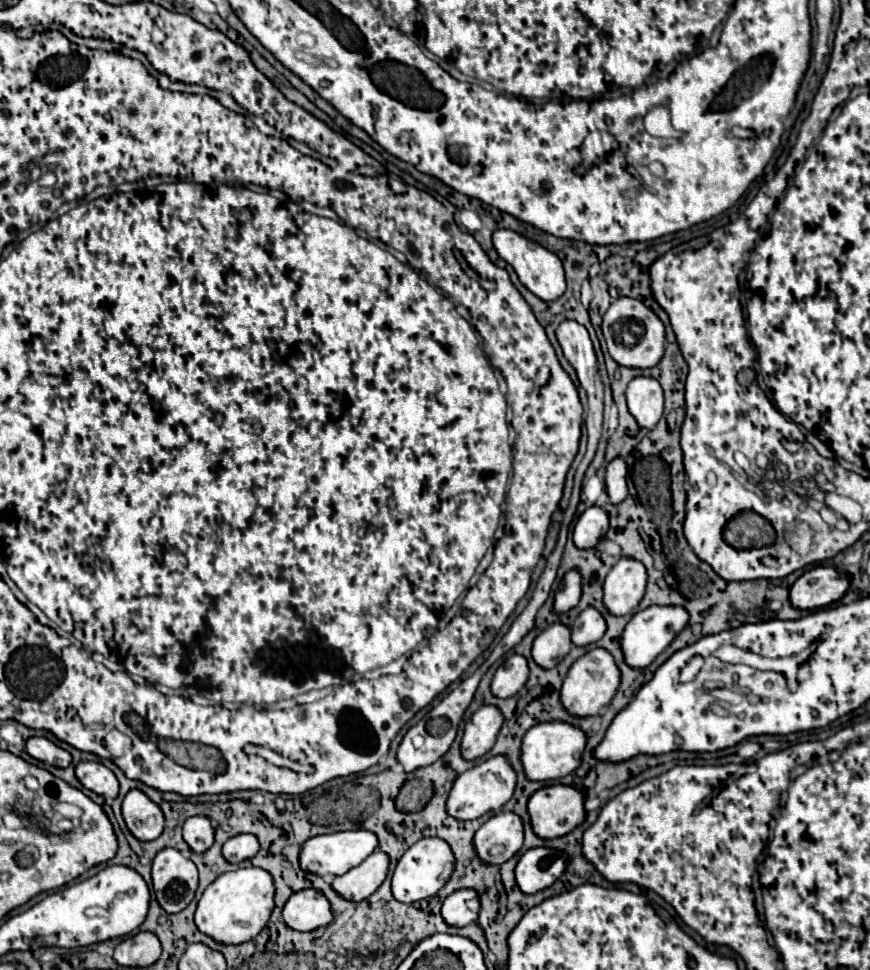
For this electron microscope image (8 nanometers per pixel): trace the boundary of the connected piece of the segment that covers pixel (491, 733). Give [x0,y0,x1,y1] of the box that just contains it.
[460,705,504,761]

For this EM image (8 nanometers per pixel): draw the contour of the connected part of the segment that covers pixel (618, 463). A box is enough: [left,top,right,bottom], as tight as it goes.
[606,457,628,505]

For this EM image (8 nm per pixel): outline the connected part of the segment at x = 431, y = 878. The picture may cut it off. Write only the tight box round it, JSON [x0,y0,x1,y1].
[392,837,454,903]

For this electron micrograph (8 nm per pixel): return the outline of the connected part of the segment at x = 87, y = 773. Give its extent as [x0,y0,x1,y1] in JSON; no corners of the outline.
[76,761,118,799]

